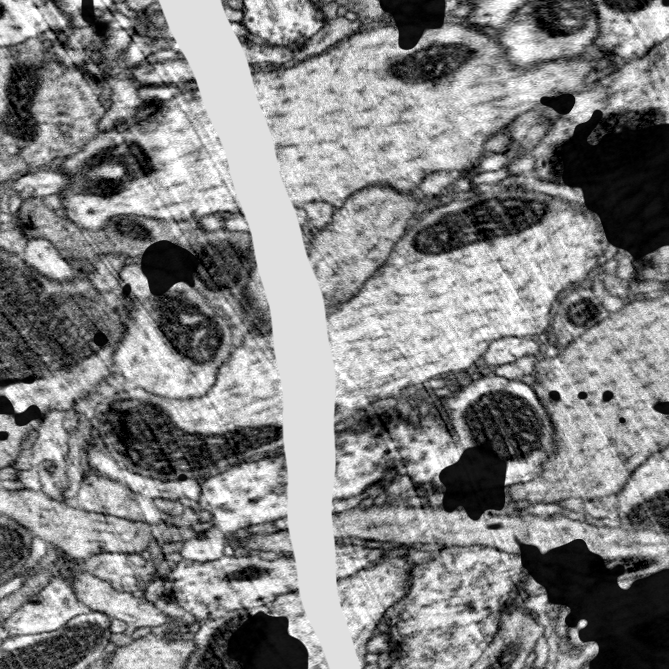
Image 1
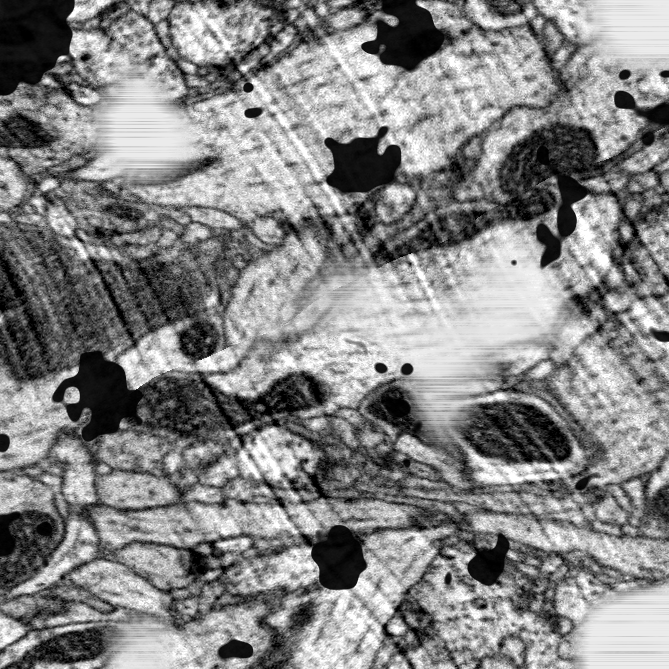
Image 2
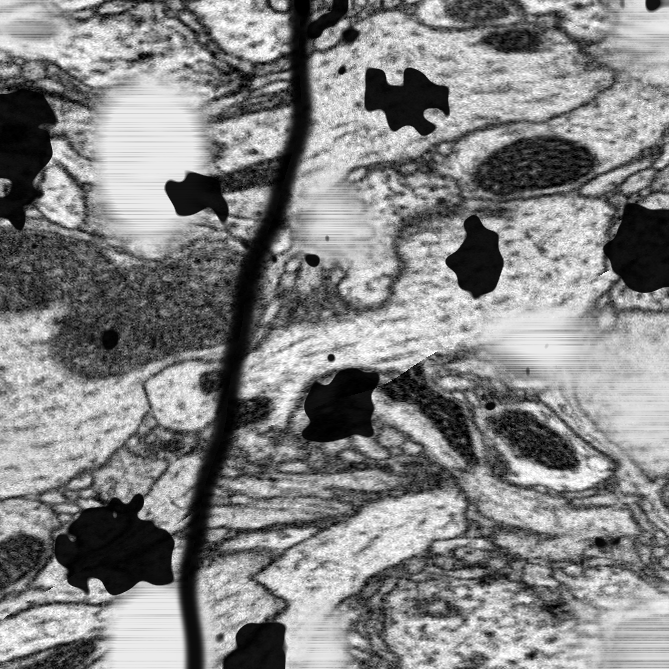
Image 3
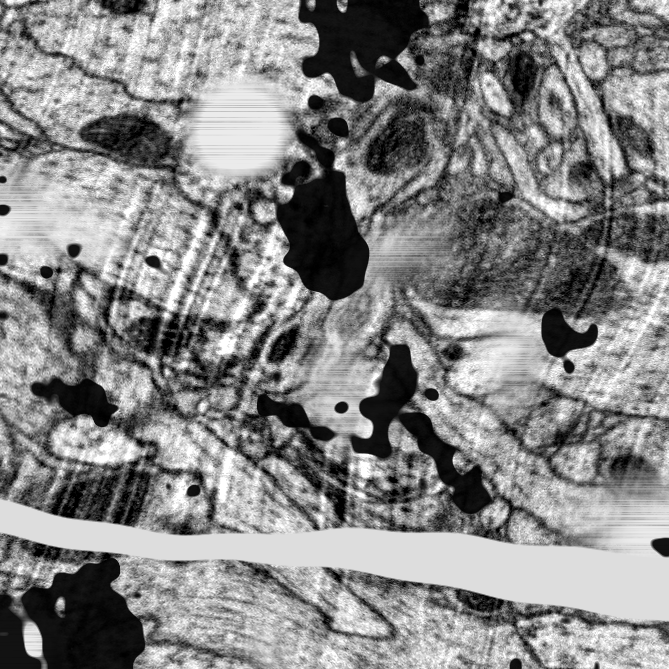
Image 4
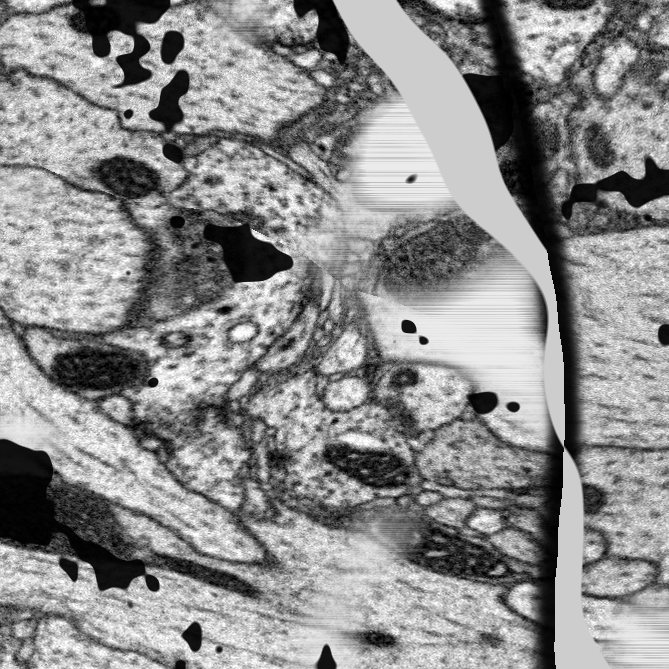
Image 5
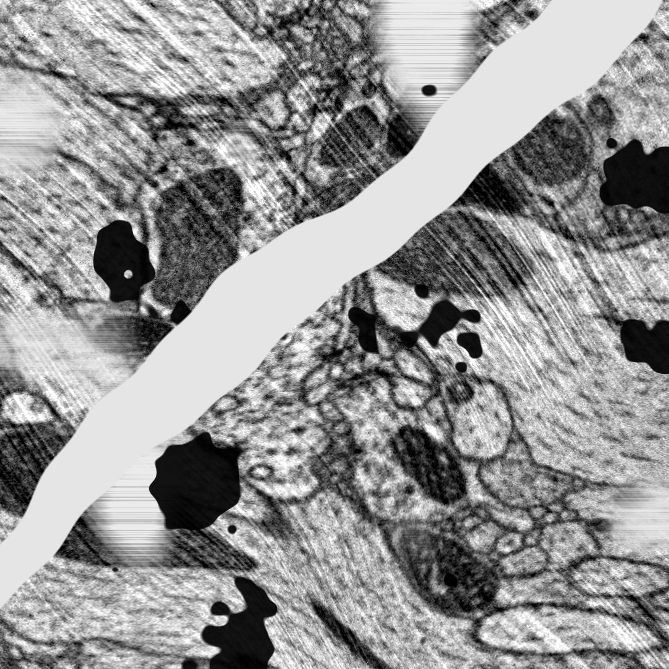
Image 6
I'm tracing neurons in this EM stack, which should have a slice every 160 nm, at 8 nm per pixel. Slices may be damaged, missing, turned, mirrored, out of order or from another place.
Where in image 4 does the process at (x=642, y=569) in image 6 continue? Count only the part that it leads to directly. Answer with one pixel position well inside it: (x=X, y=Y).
(x=462, y=422)

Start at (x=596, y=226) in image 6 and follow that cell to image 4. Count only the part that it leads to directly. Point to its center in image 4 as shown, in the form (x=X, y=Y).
(x=578, y=179)

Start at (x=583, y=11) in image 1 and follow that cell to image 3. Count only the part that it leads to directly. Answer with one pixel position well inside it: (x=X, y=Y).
(x=459, y=8)

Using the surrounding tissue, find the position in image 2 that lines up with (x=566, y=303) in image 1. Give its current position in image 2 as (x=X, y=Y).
(x=564, y=300)

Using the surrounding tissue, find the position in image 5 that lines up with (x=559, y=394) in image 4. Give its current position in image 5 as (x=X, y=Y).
(x=536, y=439)

